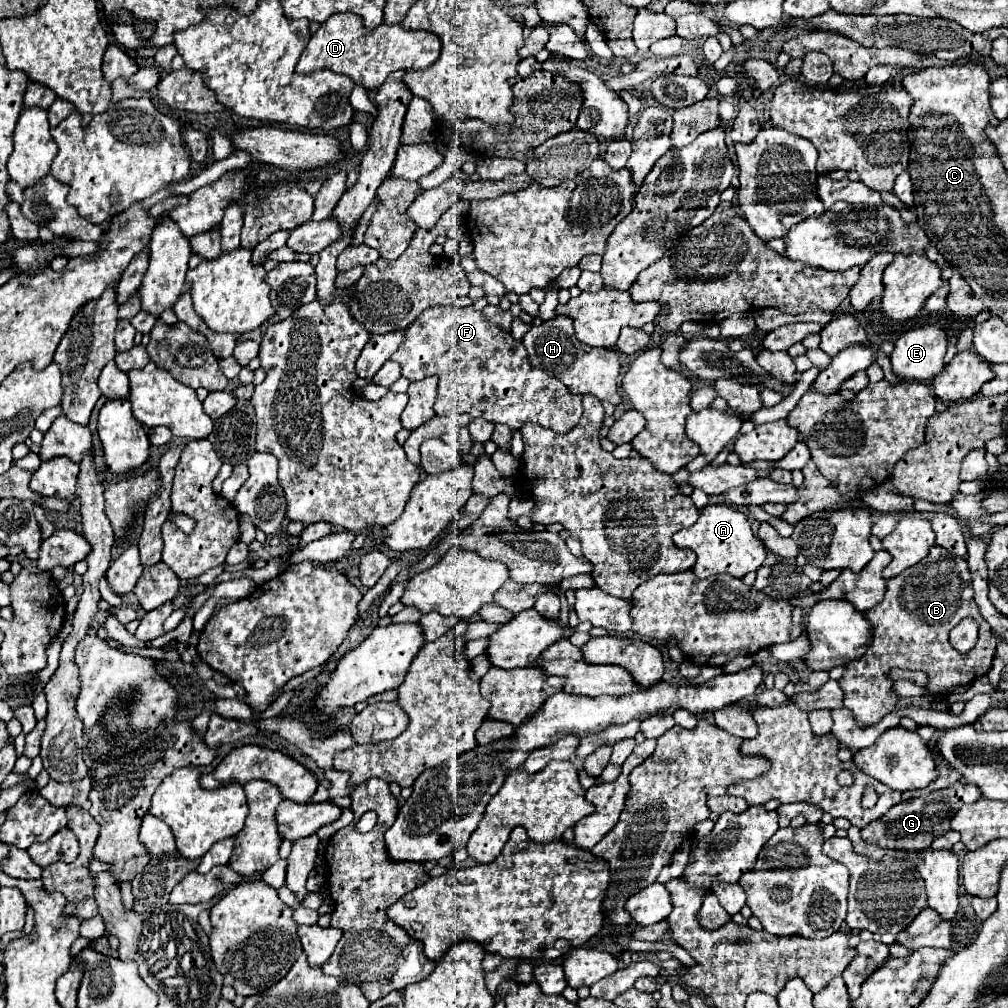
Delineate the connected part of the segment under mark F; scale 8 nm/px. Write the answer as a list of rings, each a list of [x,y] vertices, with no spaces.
[[[435,305],[425,309],[407,327],[405,339],[399,345],[393,361],[401,365],[401,375],[409,379],[409,383],[421,381],[431,375],[439,377],[437,398],[433,407],[437,415],[467,413],[469,417],[483,417],[489,423],[503,423],[511,429],[521,429],[525,423],[539,423],[541,427],[553,429],[555,433],[567,433],[579,423],[579,417],[583,413],[581,395],[569,393],[569,389],[553,375],[543,373],[541,369],[533,369],[521,341],[515,341],[509,331],[503,331],[495,323],[487,321],[483,313],[475,311],[473,307]]]

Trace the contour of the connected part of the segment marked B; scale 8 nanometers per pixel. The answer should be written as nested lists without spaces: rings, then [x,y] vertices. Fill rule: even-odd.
[[[933,545],[929,557],[925,557],[921,565],[913,565],[913,569],[905,569],[905,573],[887,581],[883,601],[865,613],[865,619],[873,625],[873,641],[863,657],[845,665],[845,673],[839,681],[843,705],[853,711],[853,719],[859,727],[879,723],[897,707],[899,697],[893,691],[893,681],[889,677],[891,669],[927,673],[925,695],[931,699],[945,699],[955,687],[969,685],[991,669],[997,635],[993,635],[989,623],[981,617],[969,581],[965,559],[953,557],[939,545]],[[965,617],[973,617],[979,623],[979,641],[975,649],[959,653],[949,643],[949,631]]]

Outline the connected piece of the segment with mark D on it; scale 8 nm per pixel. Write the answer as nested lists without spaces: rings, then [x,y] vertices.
[[[337,13],[319,27],[319,31],[311,37],[305,47],[295,71],[297,73],[313,73],[319,69],[331,69],[335,73],[343,73],[355,81],[355,85],[365,87],[367,91],[379,89],[387,75],[393,71],[415,71],[427,69],[439,59],[439,37],[427,31],[405,31],[399,25],[379,25],[369,31],[361,25],[361,17],[355,13]]]

